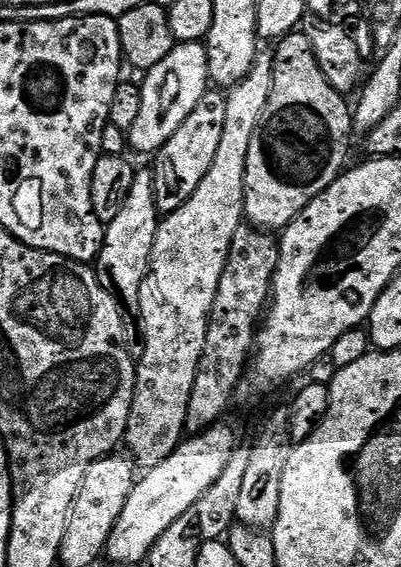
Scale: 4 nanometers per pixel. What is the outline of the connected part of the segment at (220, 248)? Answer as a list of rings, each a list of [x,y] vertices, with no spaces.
[[[260,53],[254,58],[250,72],[235,87],[229,88],[224,109],[224,133],[220,136],[220,146],[216,148],[212,169],[204,173],[204,181],[196,185],[196,193],[192,193],[192,197],[188,197],[188,201],[180,205],[180,209],[165,216],[158,224],[150,264],[140,285],[136,318],[142,322],[142,359],[140,355],[136,363],[134,400],[124,440],[125,446],[130,446],[129,454],[133,462],[138,465],[143,463],[143,468],[146,469],[164,461],[184,438],[188,401],[192,397],[192,385],[196,381],[200,357],[206,344],[216,289],[230,256],[230,246],[238,228],[243,226],[246,214],[248,145],[252,145],[252,133],[256,133],[256,125],[260,125],[260,113],[264,113],[264,105],[268,105],[273,76],[273,54]]]

